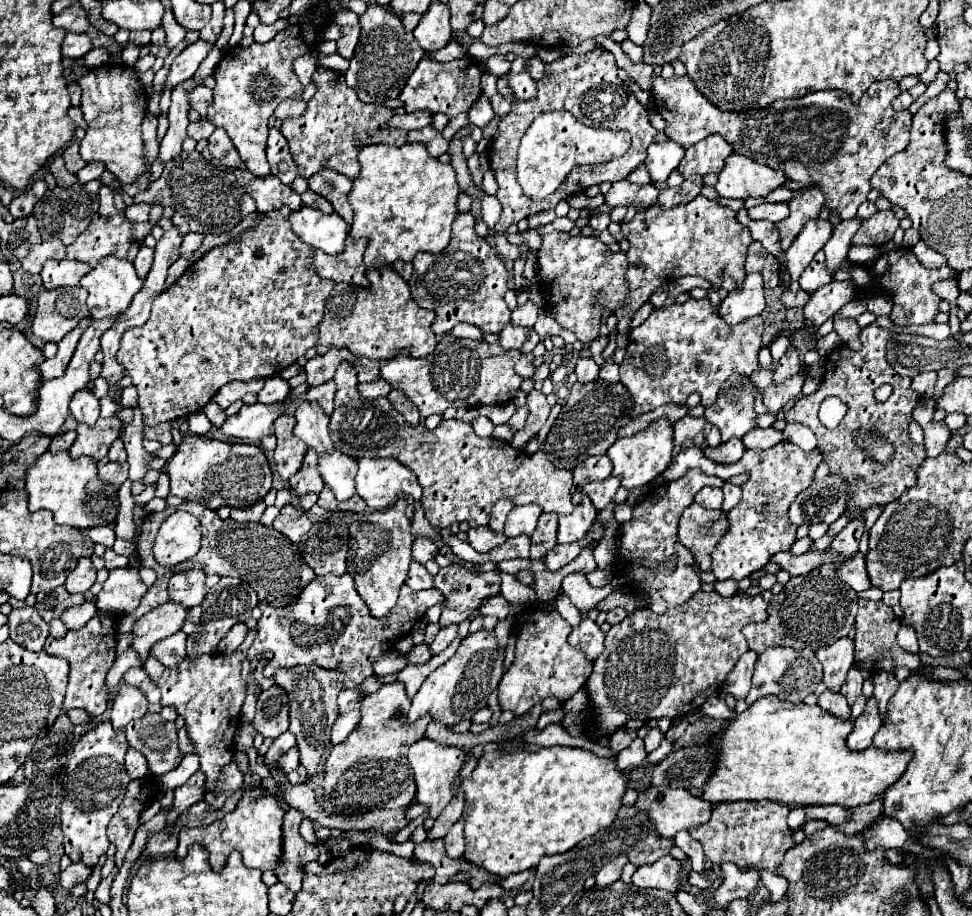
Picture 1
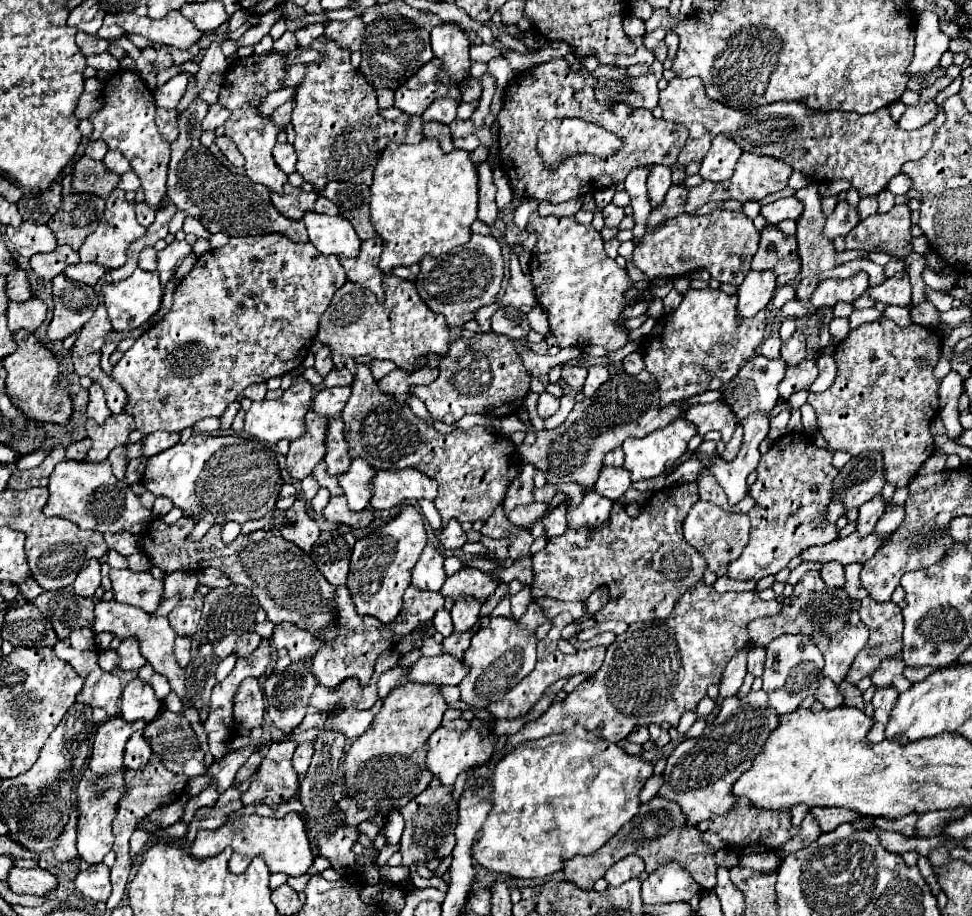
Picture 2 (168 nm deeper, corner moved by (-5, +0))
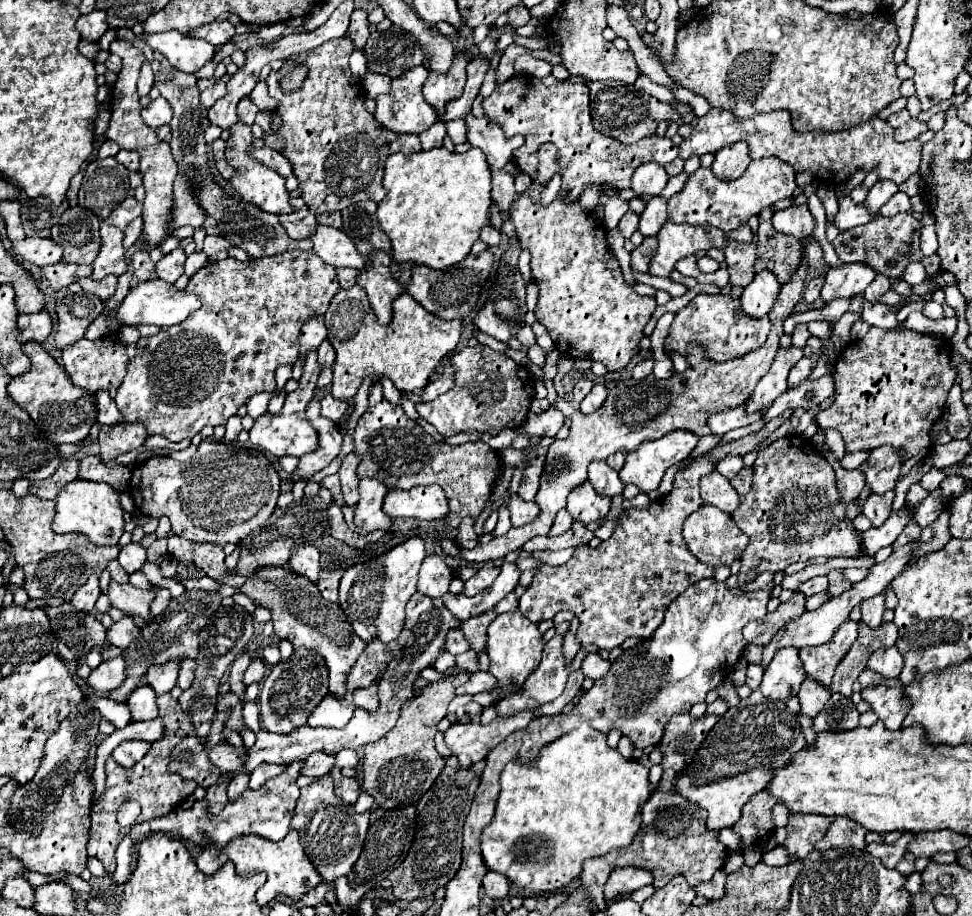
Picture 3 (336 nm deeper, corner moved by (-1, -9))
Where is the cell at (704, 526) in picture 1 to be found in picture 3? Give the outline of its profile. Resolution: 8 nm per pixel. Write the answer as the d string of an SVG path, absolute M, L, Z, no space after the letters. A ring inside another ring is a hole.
M703 506L697 512L693 512L685 524L683 524L683 538L689 546L689 550L705 564L709 564L711 568L717 566L731 566L737 558L743 556L743 550L749 544L749 538L739 530L739 526L735 524L735 520L725 514L719 508L711 508L711 506Z

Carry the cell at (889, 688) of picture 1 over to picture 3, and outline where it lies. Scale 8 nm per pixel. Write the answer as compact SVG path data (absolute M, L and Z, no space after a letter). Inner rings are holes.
M897 646L887 648L887 650L875 650L869 658L867 668L873 672L879 672L885 678L897 678L903 666L903 658L897 650Z

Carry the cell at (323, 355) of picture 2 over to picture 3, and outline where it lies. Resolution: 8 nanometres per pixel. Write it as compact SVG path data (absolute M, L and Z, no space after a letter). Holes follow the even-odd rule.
M323 340L323 344L317 348L317 364L321 368L329 368L329 366L333 366L333 362L335 362L335 352L333 352L329 340Z

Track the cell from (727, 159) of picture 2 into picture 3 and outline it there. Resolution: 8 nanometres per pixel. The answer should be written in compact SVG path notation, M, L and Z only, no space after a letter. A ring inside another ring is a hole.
M735 142L735 144L723 146L719 152L715 152L715 162L713 162L711 170L721 180L735 180L745 172L747 162L751 162L747 144Z

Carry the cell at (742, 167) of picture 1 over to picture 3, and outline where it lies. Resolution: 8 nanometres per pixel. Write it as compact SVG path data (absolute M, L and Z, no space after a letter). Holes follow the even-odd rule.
M779 158L751 160L747 172L743 172L743 176L737 180L719 180L709 168L699 168L687 178L685 188L669 200L667 214L675 224L711 224L721 228L723 232L729 232L747 222L751 216L759 214L769 204L781 198L791 198L795 186L795 170L791 168L791 164Z

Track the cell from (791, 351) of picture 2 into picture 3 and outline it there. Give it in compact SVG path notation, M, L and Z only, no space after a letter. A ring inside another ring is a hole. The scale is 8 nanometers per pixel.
M799 324L797 328L795 328L795 332L793 332L793 348L805 348L805 342L807 342L807 338L809 338L809 330L807 330L807 326L805 324Z

